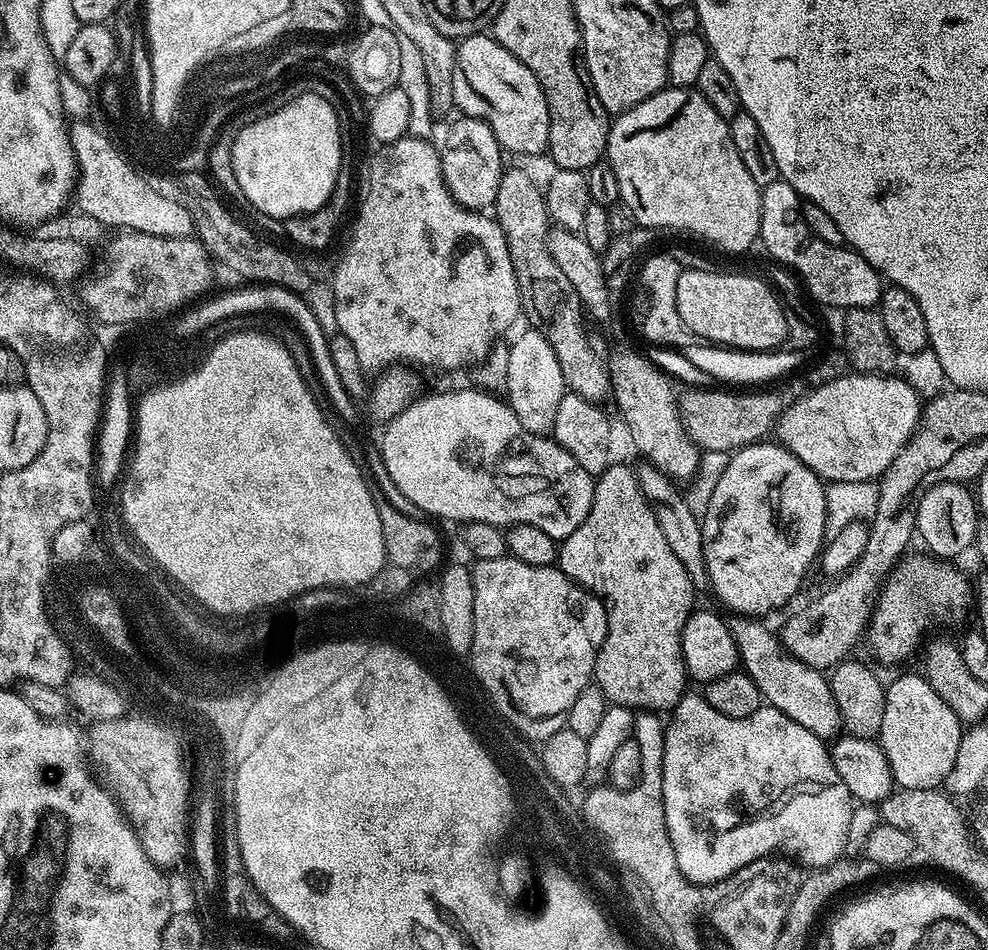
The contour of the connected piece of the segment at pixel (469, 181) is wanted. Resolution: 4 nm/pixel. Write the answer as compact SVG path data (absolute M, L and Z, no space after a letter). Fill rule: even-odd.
M461 115L459 119L453 122L452 129L444 140L444 148L442 144L439 149L444 181L450 194L462 207L473 210L491 209L496 202L498 182L502 182L506 167L505 153L494 130L490 130L485 120L465 115Z

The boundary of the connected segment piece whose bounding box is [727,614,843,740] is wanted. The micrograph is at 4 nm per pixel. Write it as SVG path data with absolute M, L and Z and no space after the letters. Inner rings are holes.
M735 614L727 617L728 629L735 640L736 649L739 652L741 667L751 678L761 694L761 699L769 706L778 709L788 716L788 719L798 722L816 737L823 740L835 739L843 729L841 714L830 688L829 679L814 667L806 666L805 663L794 659L788 653L778 650L780 643L779 637L764 625L765 621L751 616L737 616Z

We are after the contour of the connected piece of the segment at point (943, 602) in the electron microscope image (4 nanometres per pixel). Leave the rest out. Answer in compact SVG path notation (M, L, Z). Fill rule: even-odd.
M905 555L889 571L882 595L875 605L870 617L870 632L872 628L872 648L880 660L889 660L896 664L904 660L916 648L928 620L928 611L936 604L936 616L940 620L948 620L952 611L960 612L964 608L964 599L969 599L970 584L967 584L954 569L951 563L937 563L931 555Z

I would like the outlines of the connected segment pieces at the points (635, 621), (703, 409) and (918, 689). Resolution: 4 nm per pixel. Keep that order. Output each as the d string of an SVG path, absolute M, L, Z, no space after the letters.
M609 463L608 469L601 472L595 477L596 485L594 486L594 498L590 506L590 514L586 514L586 518L582 522L582 526L578 526L578 530L574 530L574 534L570 534L566 539L559 541L558 544L558 567L573 585L581 584L584 588L589 588L596 596L601 596L605 600L604 608L608 611L608 633L604 636L604 641L599 641L596 649L596 670L594 673L594 682L604 691L604 697L612 704L621 704L624 708L633 710L651 710L657 714L667 713L676 707L676 703L686 695L684 683L689 683L690 677L684 670L684 655L682 654L682 630L686 626L688 617L694 611L692 605L692 595L694 589L692 580L686 574L686 566L682 566L682 562L678 562L674 550L670 550L670 545L666 543L666 538L662 535L662 529L658 527L658 522L654 518L654 510L649 504L648 499L642 494L642 490L638 486L638 478L635 471L624 464Z
M688 390L678 400L680 421L686 434L694 441L697 448L704 452L720 451L731 454L747 444L754 444L765 439L773 431L780 413L784 411L785 401L771 396L762 390L747 391L728 390L732 392L708 392L712 390Z
M923 675L900 676L885 691L885 714L878 735L878 743L883 750L888 765L892 768L892 779L901 788L940 788L945 783L955 764L962 735L961 717L932 689Z

